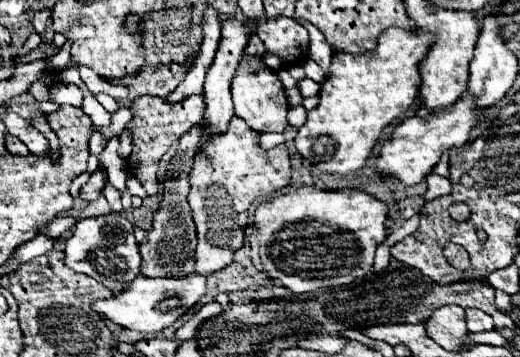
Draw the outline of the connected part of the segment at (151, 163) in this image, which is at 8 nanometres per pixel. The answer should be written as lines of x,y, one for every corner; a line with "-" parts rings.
143,95
139,97
133,105
133,119
129,121
129,129
133,131
133,153
139,155
139,169
133,173
147,189
149,195
157,195
159,187
157,187
157,163
161,161
163,153
169,149
169,145
173,141
177,141
183,133
187,133
193,125
203,121
203,111
205,111
205,97
203,95
191,95
187,99
175,105
165,103
161,97
151,97
151,95

